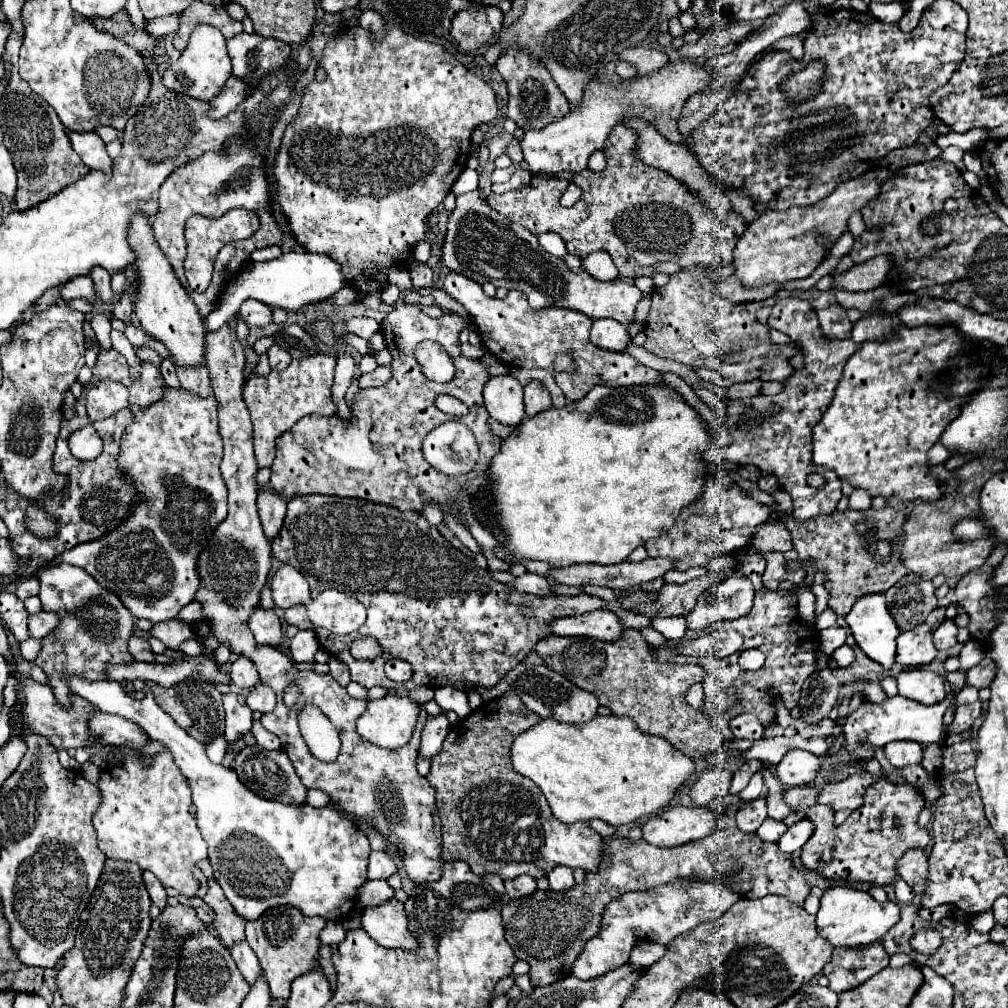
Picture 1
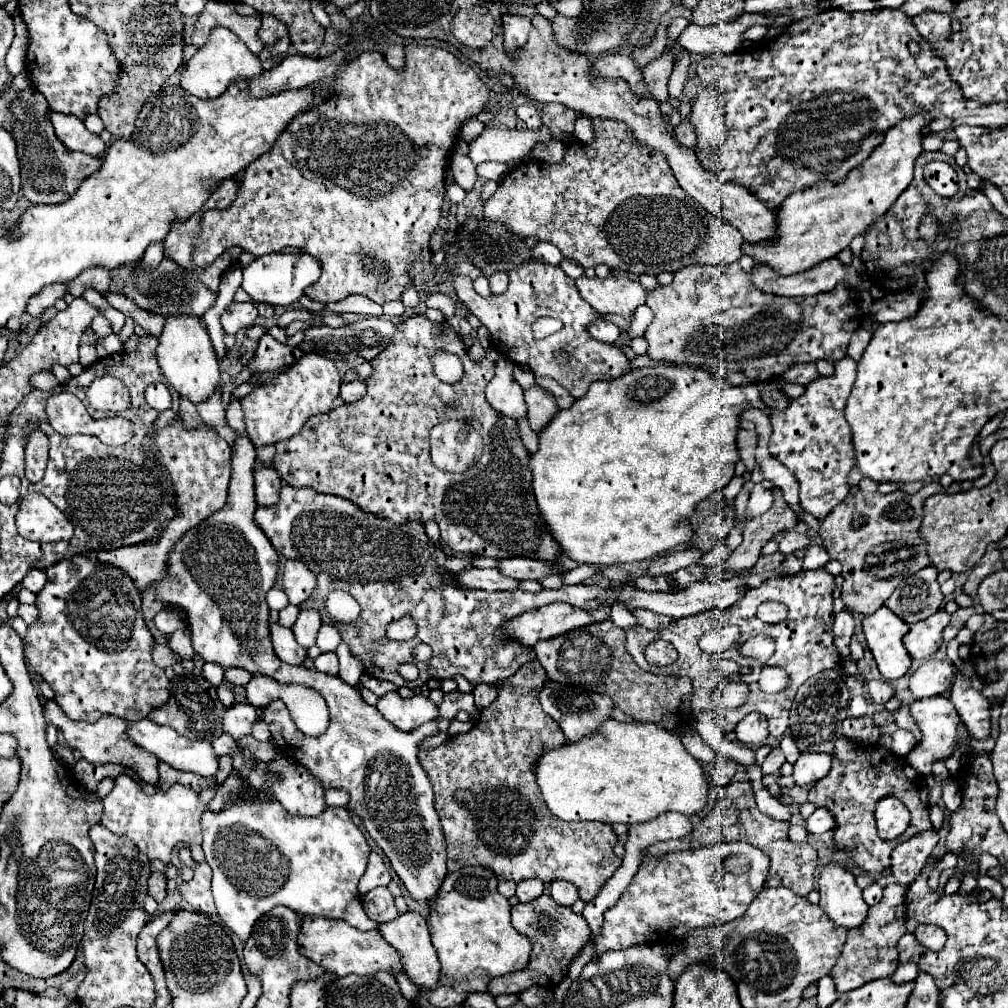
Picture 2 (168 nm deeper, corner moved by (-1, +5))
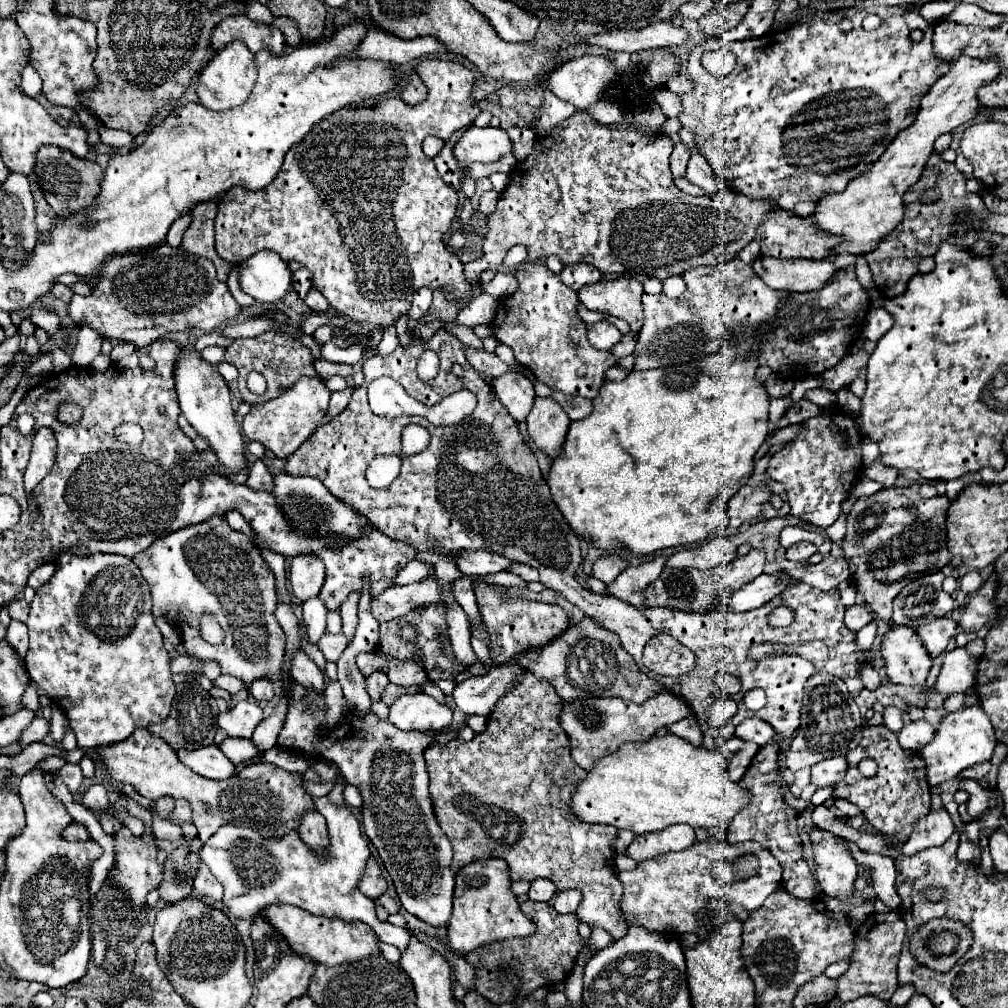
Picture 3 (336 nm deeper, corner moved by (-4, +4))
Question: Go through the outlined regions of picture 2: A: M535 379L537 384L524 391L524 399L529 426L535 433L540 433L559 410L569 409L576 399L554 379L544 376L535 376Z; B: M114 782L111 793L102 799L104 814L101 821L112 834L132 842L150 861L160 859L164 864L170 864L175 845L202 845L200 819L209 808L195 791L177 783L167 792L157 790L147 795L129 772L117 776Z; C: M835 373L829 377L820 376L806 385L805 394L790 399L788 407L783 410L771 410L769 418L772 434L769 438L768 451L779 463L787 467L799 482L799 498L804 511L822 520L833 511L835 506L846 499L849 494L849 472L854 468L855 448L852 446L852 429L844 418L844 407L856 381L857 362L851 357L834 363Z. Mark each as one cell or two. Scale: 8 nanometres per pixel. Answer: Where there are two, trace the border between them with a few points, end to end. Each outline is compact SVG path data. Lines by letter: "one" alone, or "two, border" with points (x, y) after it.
A: two, border (535, 384), (551, 393), (559, 409)
B: one
C: one

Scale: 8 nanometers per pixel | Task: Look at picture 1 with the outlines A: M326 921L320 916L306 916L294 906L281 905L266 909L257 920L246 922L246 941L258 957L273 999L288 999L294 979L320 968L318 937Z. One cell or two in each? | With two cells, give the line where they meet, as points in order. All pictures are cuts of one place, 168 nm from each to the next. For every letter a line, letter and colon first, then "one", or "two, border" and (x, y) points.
A: one

